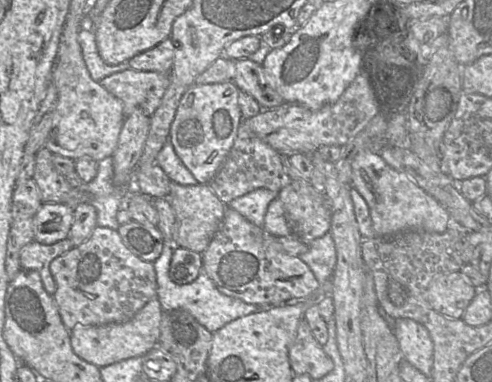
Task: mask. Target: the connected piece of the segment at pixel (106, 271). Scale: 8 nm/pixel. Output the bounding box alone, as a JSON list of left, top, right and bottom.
[50,225,157,331]

